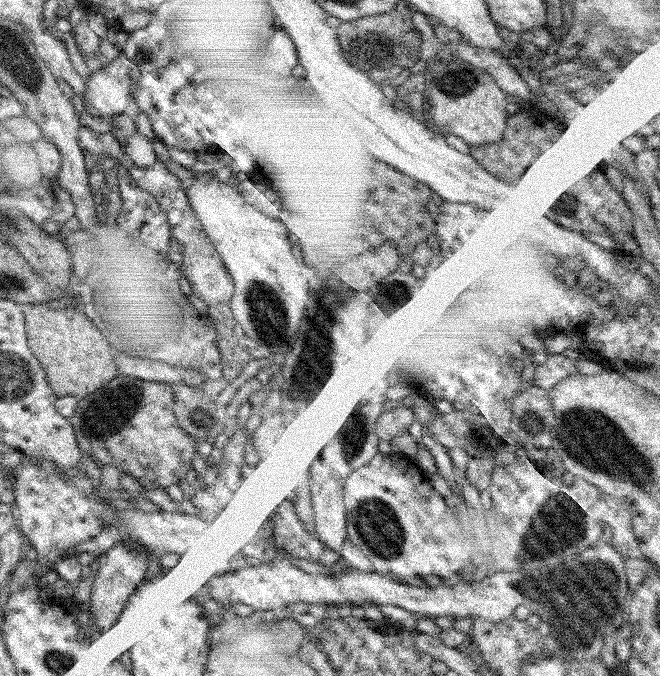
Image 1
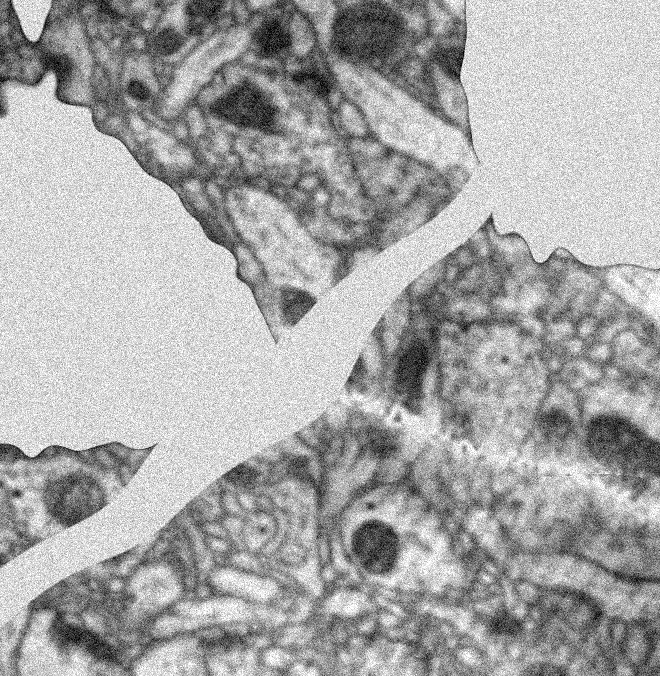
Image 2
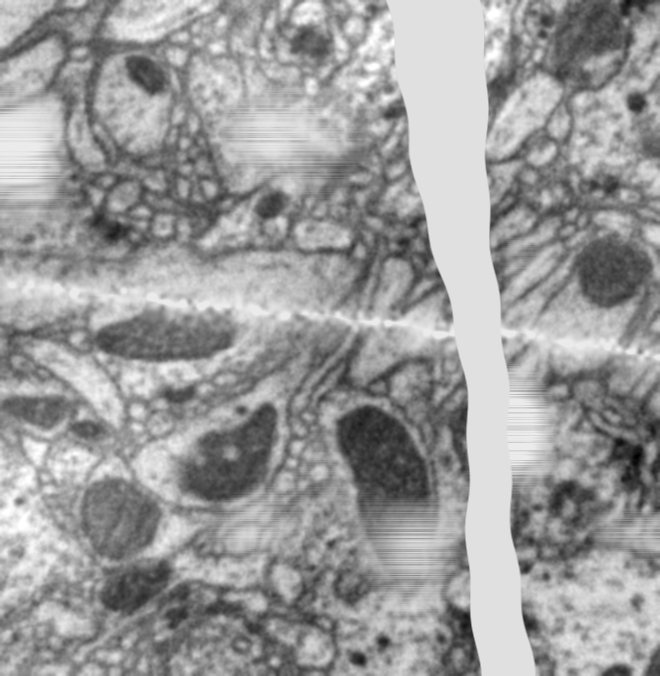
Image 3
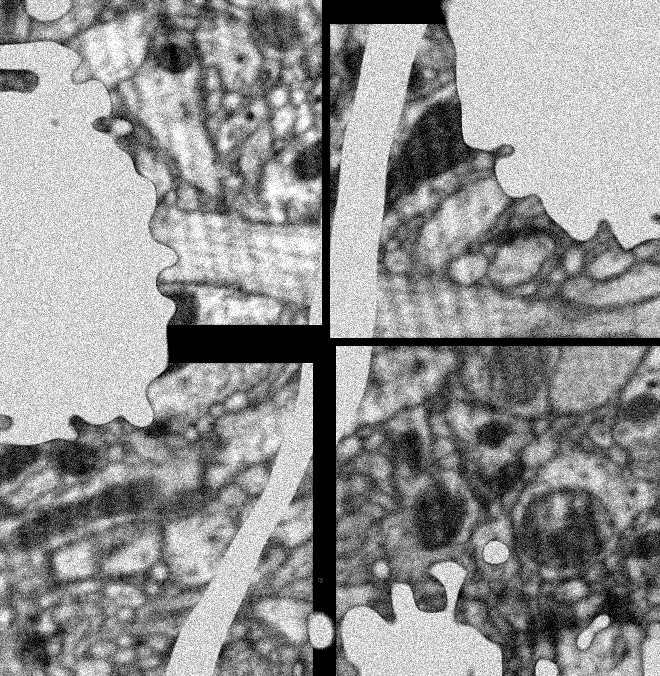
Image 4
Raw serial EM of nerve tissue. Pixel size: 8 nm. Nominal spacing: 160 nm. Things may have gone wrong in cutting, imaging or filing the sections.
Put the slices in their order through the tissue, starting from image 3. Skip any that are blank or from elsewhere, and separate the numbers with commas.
3, 4, 2, 1

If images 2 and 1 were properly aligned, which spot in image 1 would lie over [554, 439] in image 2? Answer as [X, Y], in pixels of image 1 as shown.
[538, 435]

